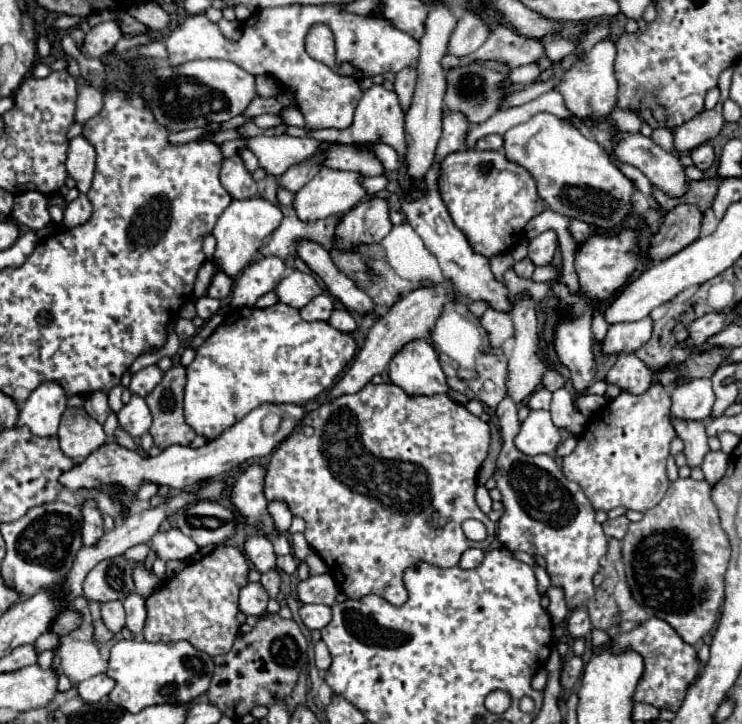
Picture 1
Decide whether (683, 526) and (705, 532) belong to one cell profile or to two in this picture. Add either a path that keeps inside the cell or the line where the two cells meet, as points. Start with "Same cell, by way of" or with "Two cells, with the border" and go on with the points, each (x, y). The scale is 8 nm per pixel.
Same cell, by way of (694, 526)

